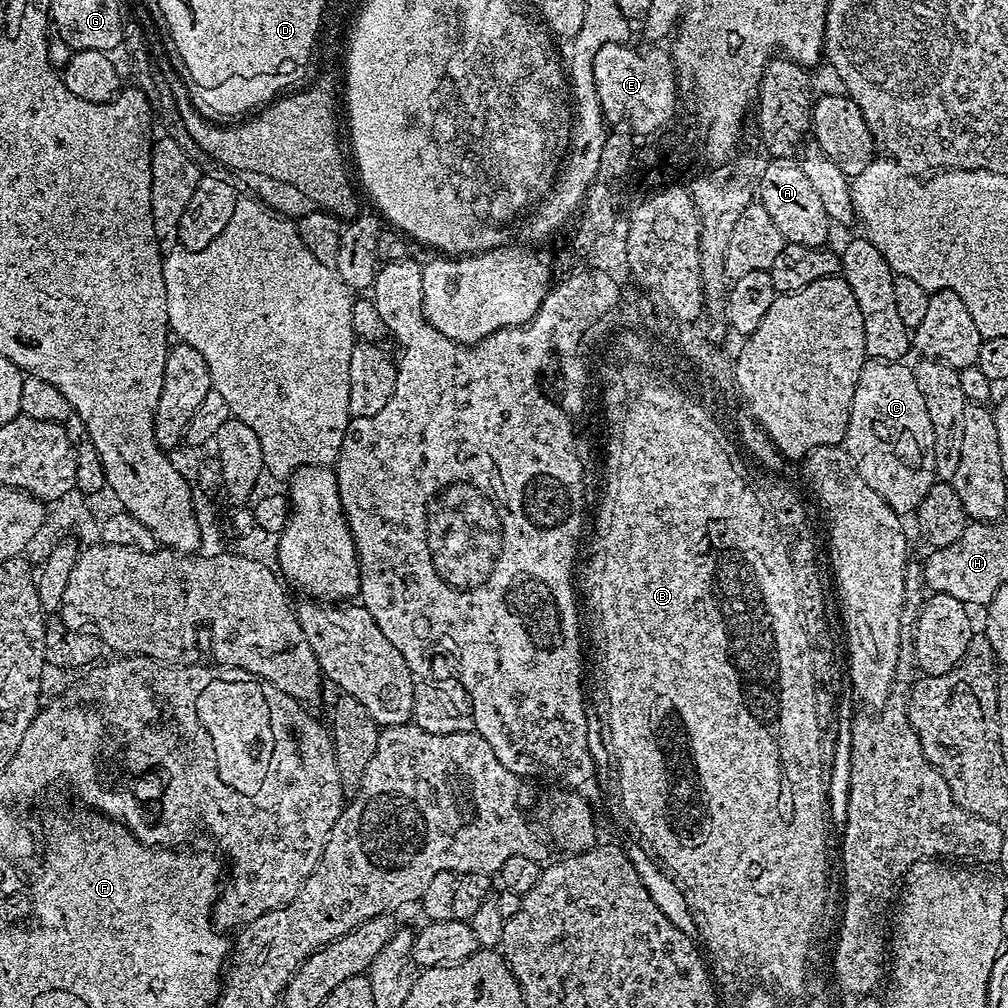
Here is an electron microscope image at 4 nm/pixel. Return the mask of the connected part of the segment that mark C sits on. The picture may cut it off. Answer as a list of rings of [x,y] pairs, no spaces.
[[[865,359],[864,365],[862,366],[862,374],[854,392],[854,402],[850,410],[848,429],[844,435],[843,442],[843,447],[847,448],[848,457],[854,462],[858,474],[862,474],[862,478],[866,478],[866,486],[871,486],[897,514],[905,514],[904,512],[908,512],[908,514],[915,513],[916,507],[930,494],[933,484],[937,483],[936,467],[934,466],[934,426],[930,422],[929,412],[926,411],[926,398],[922,398],[922,390],[918,390],[916,373],[911,367],[907,368],[906,365],[907,363],[897,362],[895,360]]]

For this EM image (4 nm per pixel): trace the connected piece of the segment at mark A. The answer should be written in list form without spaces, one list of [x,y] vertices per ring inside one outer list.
[[[776,158],[765,163],[758,181],[758,203],[766,206],[770,219],[782,230],[785,241],[798,246],[822,248],[829,243],[828,235],[834,231],[814,185],[802,174],[799,163],[792,158]]]

